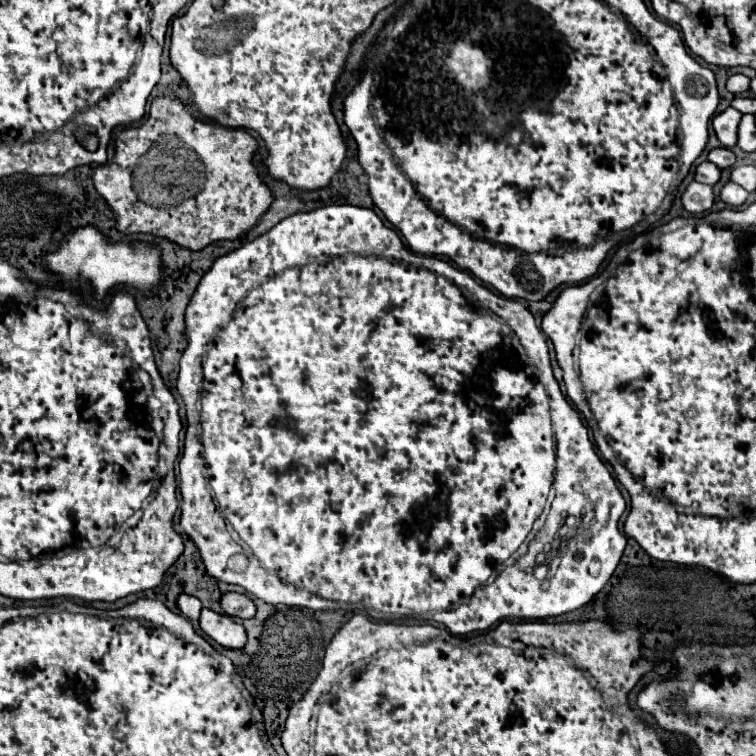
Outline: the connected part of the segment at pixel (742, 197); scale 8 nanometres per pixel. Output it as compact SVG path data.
M728 182L720 194L720 200L732 208L742 206L746 202L746 198L748 198L748 192L744 188L740 188L738 184L732 184L732 182Z

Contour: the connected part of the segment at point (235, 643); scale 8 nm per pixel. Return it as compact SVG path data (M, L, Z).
M202 608L200 628L214 642L224 648L244 648L246 646L246 630L240 622L226 614L218 614L210 608Z

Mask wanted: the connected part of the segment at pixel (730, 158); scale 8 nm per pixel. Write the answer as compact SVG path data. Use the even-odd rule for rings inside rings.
M716 148L716 150L712 150L710 154L708 154L708 160L710 162L714 162L718 168L730 168L730 166L734 166L734 162L736 162L736 156L734 156L734 152L732 150L728 150L728 148Z

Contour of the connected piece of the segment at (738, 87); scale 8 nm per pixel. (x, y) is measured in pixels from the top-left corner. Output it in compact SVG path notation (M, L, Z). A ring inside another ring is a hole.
M734 74L728 78L728 84L726 88L732 92L732 94L742 94L742 92L748 92L750 90L750 78L744 76L744 74Z

